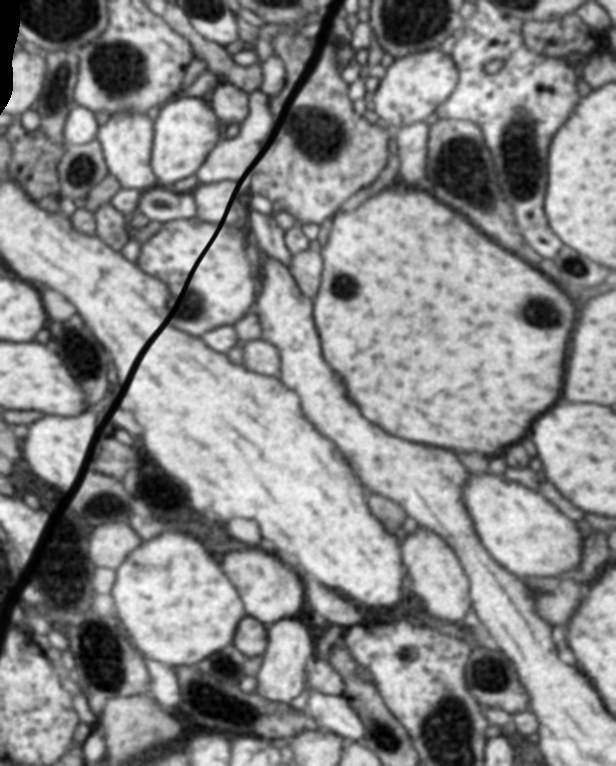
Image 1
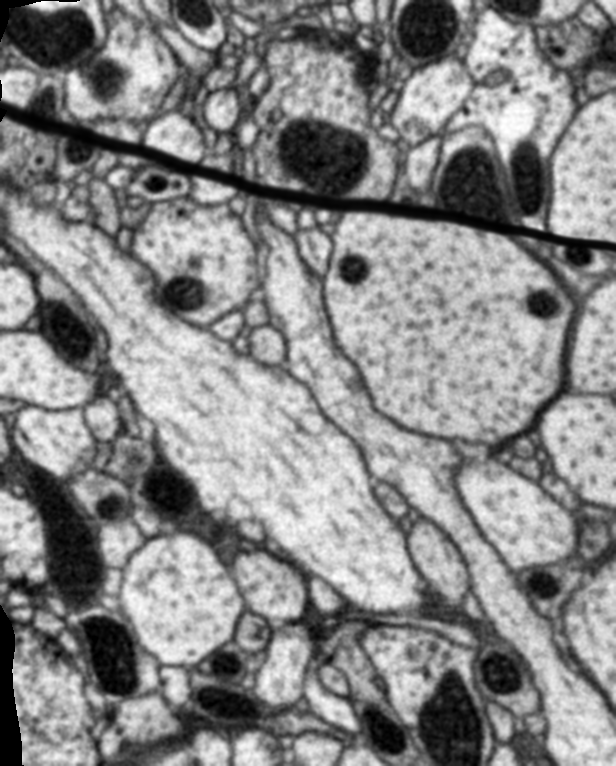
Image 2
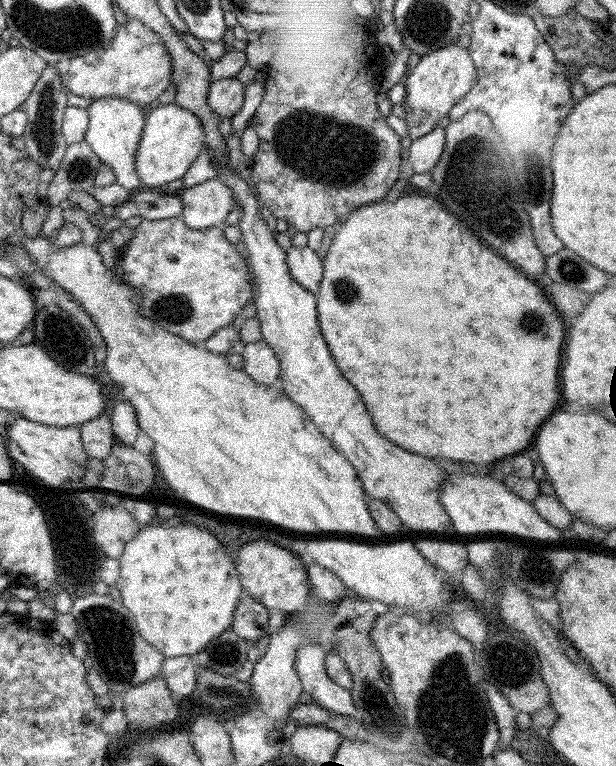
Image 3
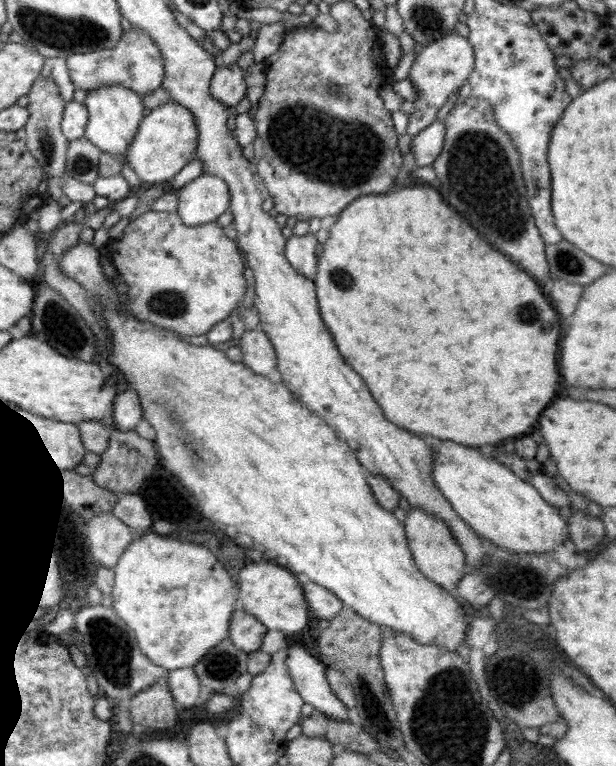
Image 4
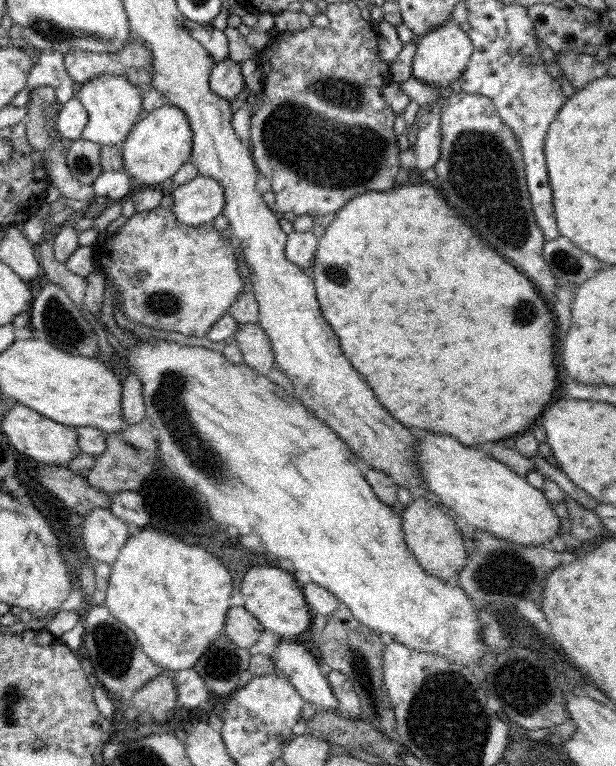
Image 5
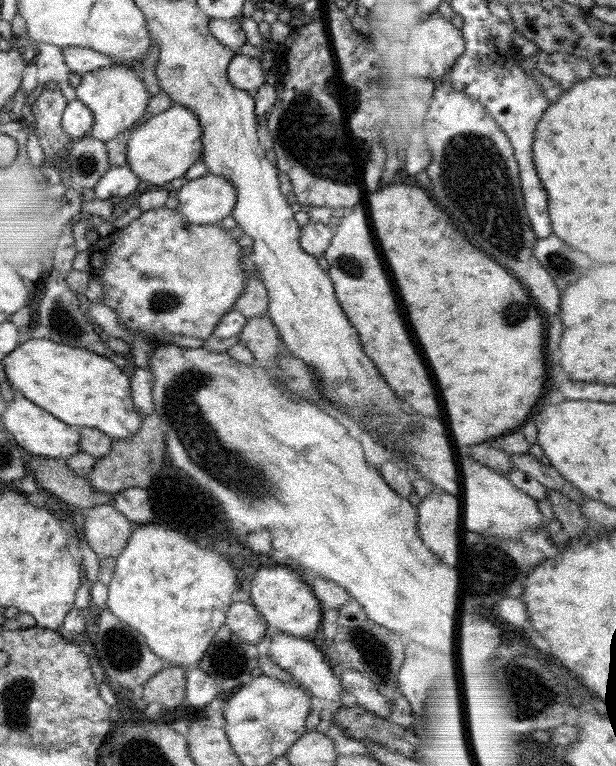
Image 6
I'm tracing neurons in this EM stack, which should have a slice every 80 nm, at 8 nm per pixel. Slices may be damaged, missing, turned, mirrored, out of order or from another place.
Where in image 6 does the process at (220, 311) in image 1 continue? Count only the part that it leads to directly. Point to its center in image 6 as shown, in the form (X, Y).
(165, 277)

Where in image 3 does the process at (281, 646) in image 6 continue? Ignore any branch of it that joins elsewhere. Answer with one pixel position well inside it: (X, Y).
(311, 670)

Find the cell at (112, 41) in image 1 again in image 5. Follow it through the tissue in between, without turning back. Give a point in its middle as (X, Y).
(134, 62)

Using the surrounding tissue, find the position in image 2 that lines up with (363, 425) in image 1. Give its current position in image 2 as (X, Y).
(372, 420)

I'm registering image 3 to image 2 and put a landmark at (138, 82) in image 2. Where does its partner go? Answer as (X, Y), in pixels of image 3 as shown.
(142, 70)

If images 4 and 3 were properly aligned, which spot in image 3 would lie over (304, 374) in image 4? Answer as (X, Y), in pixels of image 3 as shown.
(303, 384)

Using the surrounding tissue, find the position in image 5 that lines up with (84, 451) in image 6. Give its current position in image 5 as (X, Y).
(77, 452)

